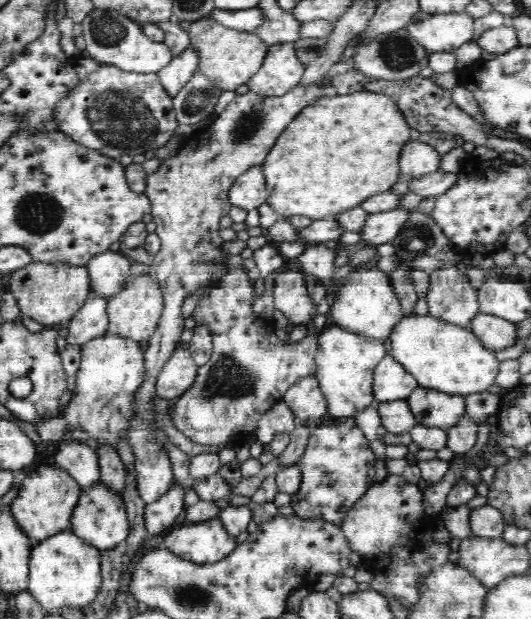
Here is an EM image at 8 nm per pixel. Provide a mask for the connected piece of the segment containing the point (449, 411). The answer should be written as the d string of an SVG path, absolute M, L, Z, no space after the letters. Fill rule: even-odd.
M417 387L406 399L417 425L449 430L466 414L463 395L447 395L435 389Z

